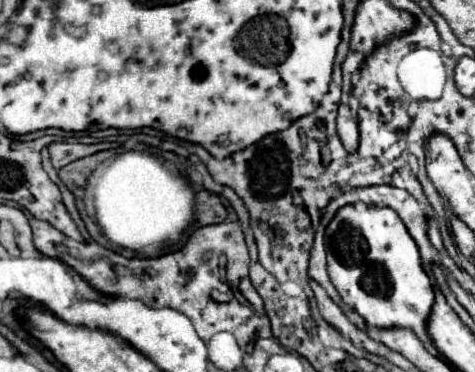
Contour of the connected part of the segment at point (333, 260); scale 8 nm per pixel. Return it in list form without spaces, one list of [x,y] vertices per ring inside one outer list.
[[[356,202],[334,214],[326,226],[324,238],[328,274],[342,300],[354,308],[368,326],[408,328],[420,338],[430,354],[440,356],[426,334],[426,320],[434,302],[432,284],[422,268],[418,246],[400,216],[390,208]]]

